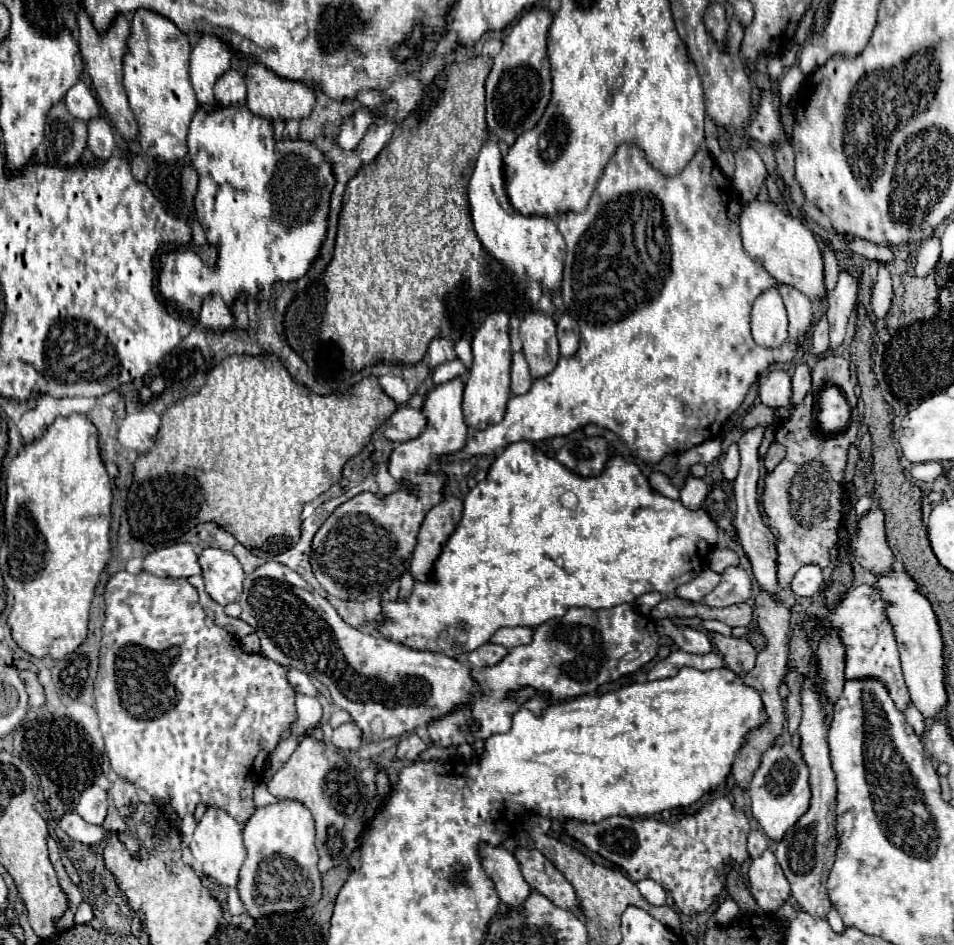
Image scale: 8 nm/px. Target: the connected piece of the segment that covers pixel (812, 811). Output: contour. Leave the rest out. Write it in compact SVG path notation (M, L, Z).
M804 677L802 681L802 723L798 727L800 737L800 749L804 755L804 761L810 769L810 787L812 787L812 803L806 815L802 815L784 835L782 841L778 841L776 847L776 859L782 865L782 871L790 883L792 897L796 903L810 913L812 917L824 919L828 911L832 909L826 881L828 873L836 859L836 777L830 761L830 749L828 749L828 727L826 727L826 713L822 709L820 693L816 691L816 685L810 677Z

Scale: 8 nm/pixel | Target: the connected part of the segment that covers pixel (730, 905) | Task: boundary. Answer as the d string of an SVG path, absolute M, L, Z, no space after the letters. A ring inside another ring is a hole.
M728 899L728 901L724 901L724 903L718 907L714 919L716 919L718 925L726 927L726 925L730 925L730 923L738 917L738 913L740 913L740 911L738 911L738 905L736 905L732 899Z

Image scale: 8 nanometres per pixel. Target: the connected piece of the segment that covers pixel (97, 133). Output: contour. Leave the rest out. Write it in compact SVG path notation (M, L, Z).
M98 117L98 119L88 121L88 147L100 159L108 159L112 155L114 135L106 119Z

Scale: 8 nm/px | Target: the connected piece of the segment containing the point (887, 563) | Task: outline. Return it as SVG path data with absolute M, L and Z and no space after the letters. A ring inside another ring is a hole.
M870 509L858 521L858 537L850 543L854 559L874 575L890 571L892 551L884 535L884 513L880 509Z

